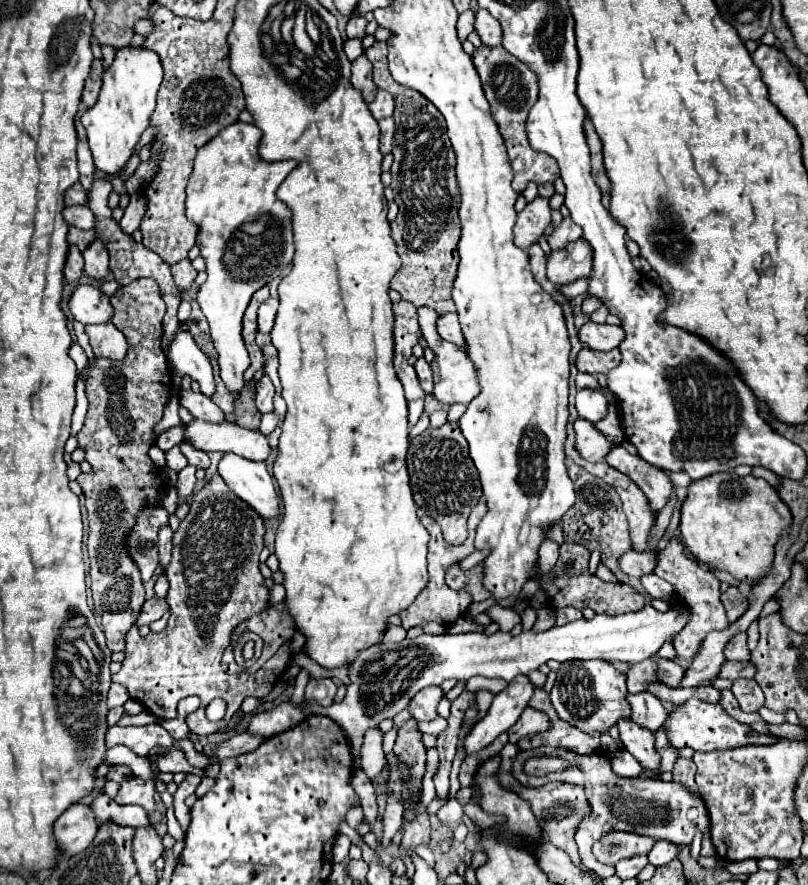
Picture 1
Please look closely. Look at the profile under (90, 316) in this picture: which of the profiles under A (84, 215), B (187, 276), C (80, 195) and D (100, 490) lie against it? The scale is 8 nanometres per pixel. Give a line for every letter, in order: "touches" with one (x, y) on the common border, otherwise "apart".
A: apart
B: apart
C: apart
D: touches (112, 308)

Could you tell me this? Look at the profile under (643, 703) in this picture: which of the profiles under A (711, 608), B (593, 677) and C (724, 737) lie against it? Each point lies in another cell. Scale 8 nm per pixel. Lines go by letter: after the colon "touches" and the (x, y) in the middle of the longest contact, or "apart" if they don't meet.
A: apart
B: touches (628, 703)
C: touches (665, 717)

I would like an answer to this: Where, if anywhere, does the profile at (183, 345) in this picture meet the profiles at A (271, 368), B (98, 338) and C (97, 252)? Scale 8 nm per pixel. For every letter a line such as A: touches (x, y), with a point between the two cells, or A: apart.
A: apart
B: apart
C: apart

